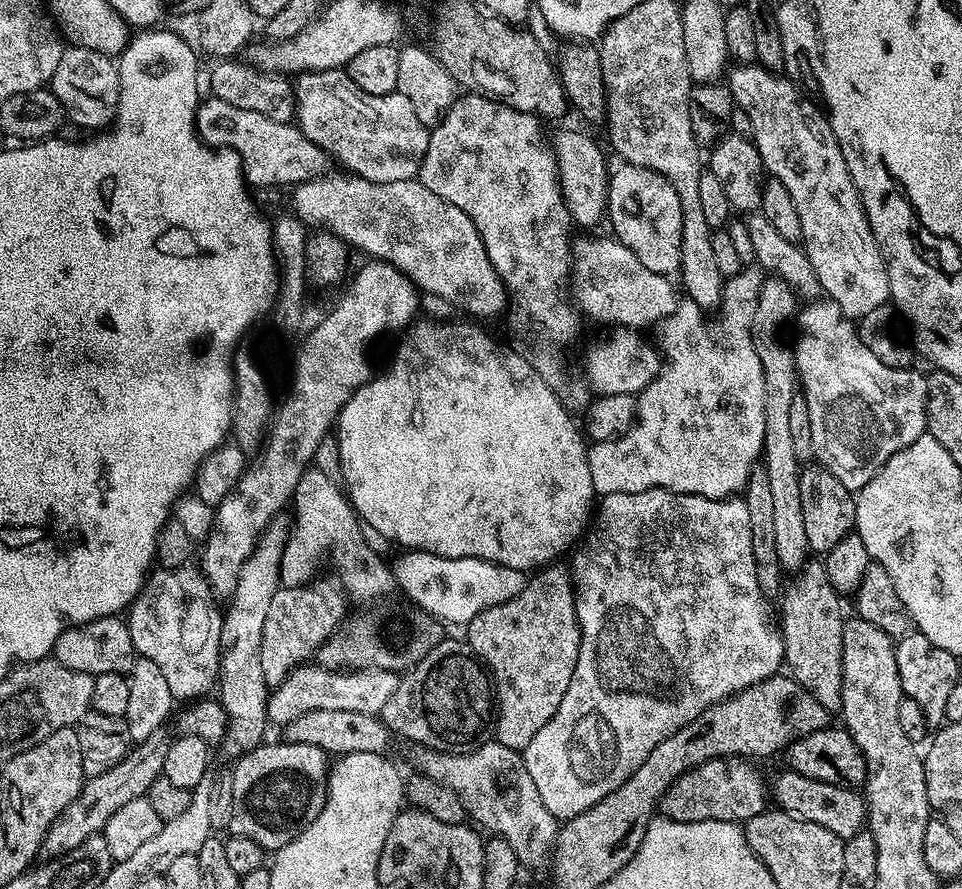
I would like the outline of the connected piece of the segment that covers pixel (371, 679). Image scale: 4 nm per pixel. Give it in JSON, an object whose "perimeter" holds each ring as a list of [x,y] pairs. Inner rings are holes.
{"perimeter":[[[312,662],[295,668],[285,680],[271,689],[268,697],[268,719],[273,725],[283,726],[310,710],[354,710],[358,714],[375,716],[380,713],[382,706],[386,706],[390,694],[394,694],[399,685],[400,676],[395,672],[377,668],[337,670],[321,668],[319,664]]]}

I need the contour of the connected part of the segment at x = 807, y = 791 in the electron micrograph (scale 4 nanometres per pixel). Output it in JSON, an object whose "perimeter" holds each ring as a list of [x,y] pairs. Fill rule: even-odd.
{"perimeter":[[[783,770],[770,780],[770,796],[779,811],[818,826],[826,826],[838,839],[849,840],[862,831],[866,824],[864,797],[855,787],[830,782],[818,782],[791,770]]]}

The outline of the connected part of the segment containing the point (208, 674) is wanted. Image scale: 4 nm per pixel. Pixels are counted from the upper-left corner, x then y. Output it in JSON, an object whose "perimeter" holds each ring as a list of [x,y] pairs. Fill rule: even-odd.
{"perimeter":[[[185,566],[176,569],[157,567],[150,579],[136,595],[126,612],[130,638],[134,642],[137,653],[143,659],[154,662],[158,670],[162,670],[162,678],[166,678],[166,686],[170,686],[173,701],[192,702],[204,698],[208,692],[217,687],[220,675],[220,629],[222,627],[221,609],[216,609],[217,601],[214,593],[204,579],[204,573],[196,566]]]}

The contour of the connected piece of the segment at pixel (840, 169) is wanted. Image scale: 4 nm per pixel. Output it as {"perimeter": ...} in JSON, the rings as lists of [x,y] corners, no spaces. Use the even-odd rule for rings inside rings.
{"perimeter":[[[740,62],[735,67],[726,76],[728,89],[735,107],[746,110],[750,117],[750,139],[762,158],[765,173],[786,186],[798,210],[798,219],[802,221],[802,247],[810,258],[810,266],[814,266],[823,295],[833,300],[849,318],[865,316],[877,306],[889,303],[888,265],[878,250],[878,242],[870,230],[868,216],[846,170],[846,158],[842,158],[842,150],[834,138],[827,115],[819,107],[816,109],[790,81],[783,80],[783,75],[762,68],[755,62]]]}

